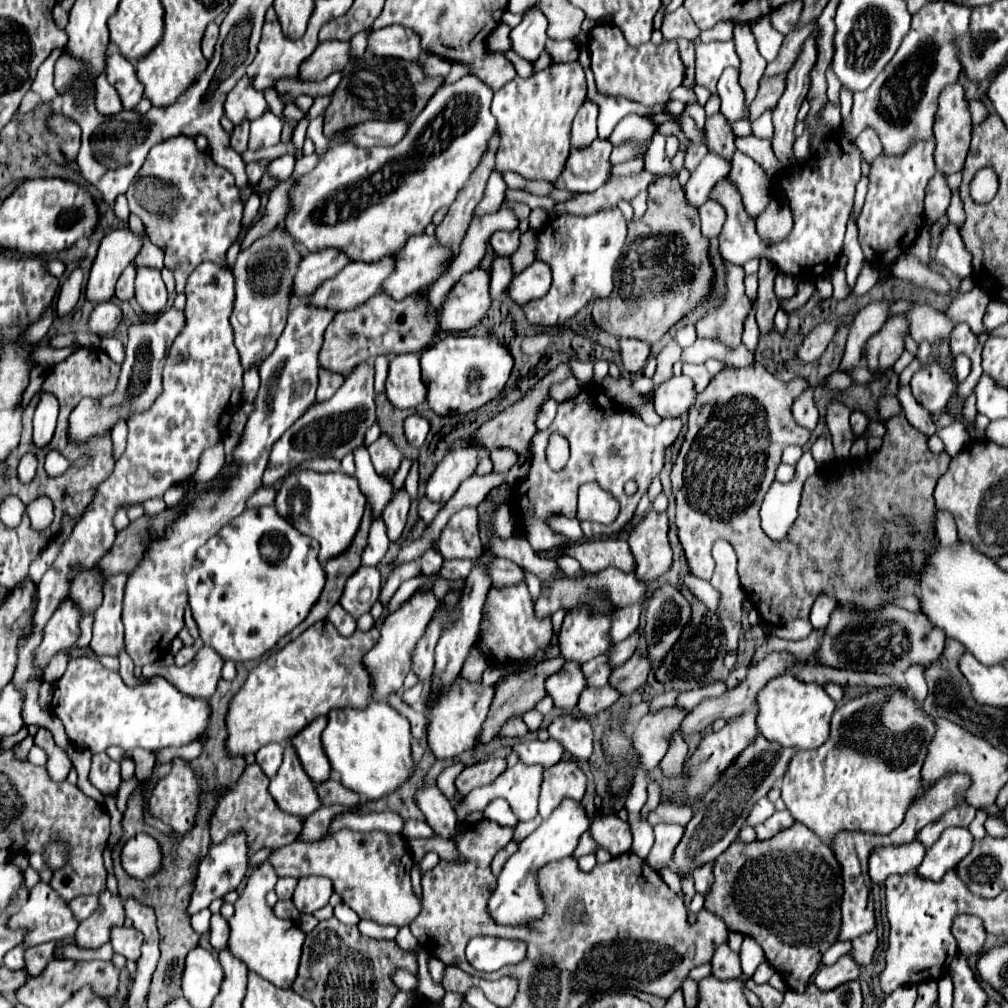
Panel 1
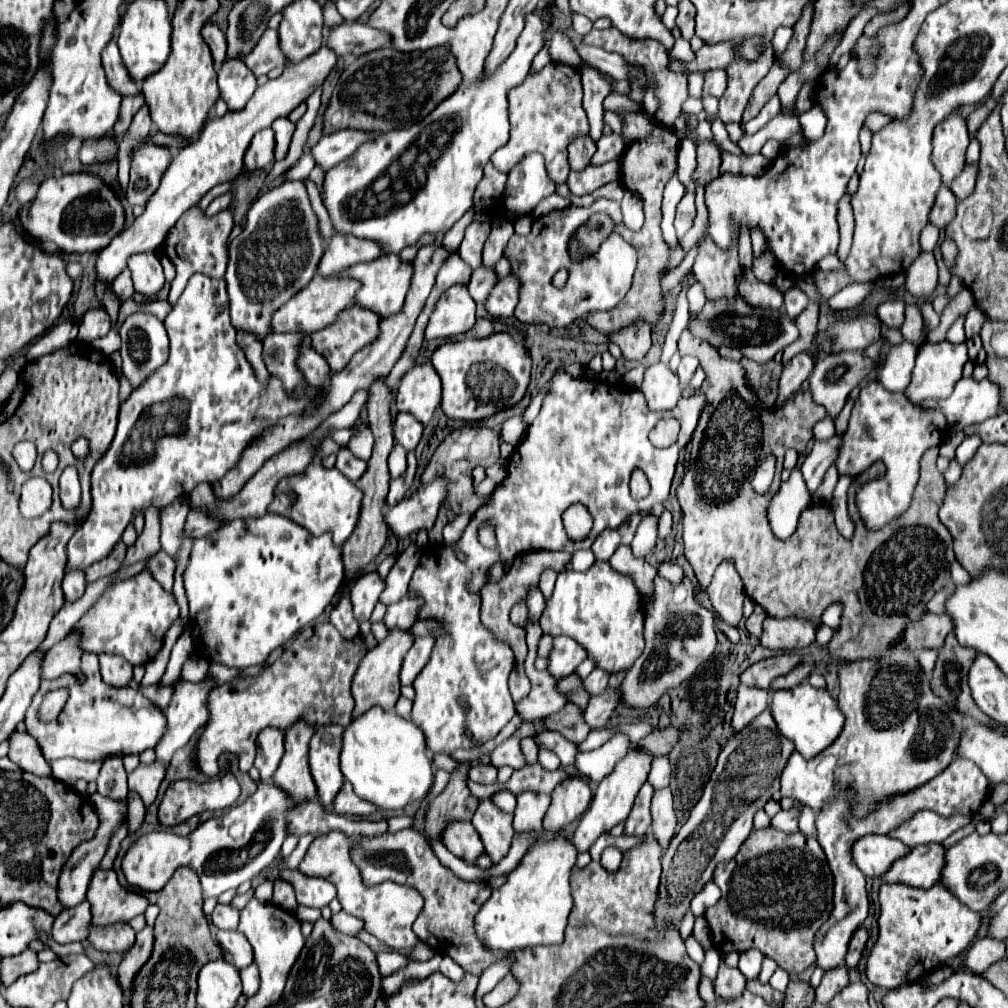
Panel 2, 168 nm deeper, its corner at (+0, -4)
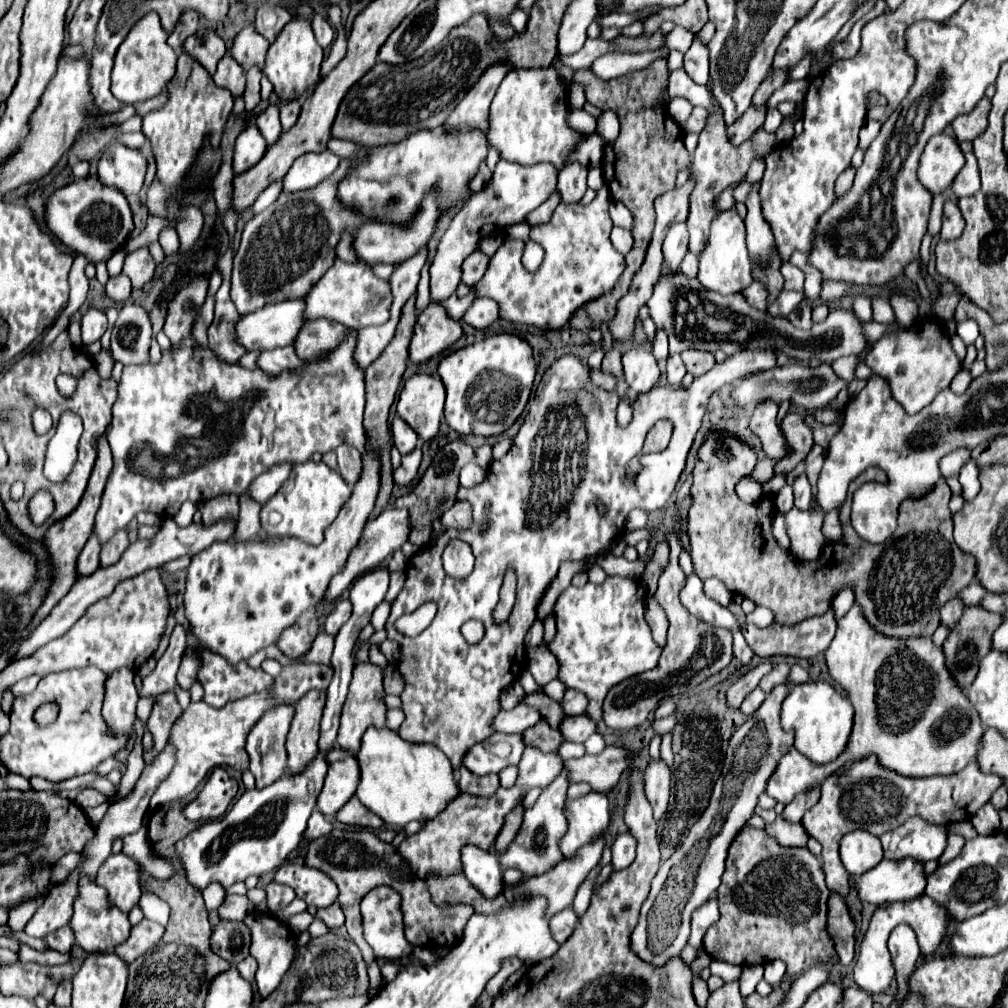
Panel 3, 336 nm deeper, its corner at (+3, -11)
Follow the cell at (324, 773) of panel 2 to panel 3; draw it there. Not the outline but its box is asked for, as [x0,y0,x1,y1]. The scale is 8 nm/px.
[318,748,360,818]

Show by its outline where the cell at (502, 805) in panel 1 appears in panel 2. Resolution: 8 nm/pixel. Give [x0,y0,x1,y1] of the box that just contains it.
[493,791,515,813]

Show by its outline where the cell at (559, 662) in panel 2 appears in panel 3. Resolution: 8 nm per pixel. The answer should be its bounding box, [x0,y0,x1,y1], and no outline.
[526,644,558,688]

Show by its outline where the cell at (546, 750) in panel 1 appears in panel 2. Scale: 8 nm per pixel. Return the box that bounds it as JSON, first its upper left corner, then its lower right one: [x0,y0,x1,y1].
[491,737,527,769]

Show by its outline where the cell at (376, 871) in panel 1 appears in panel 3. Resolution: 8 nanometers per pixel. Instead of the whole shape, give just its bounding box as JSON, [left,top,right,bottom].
[362,885,412,998]

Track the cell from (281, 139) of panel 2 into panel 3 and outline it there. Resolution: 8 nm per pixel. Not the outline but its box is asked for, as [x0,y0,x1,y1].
[256,104,282,144]

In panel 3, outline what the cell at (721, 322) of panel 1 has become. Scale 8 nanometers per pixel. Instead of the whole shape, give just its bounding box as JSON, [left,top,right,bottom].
[686,108,776,254]

